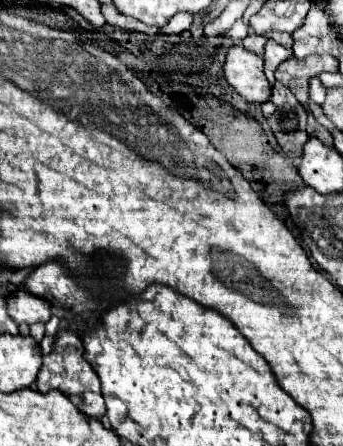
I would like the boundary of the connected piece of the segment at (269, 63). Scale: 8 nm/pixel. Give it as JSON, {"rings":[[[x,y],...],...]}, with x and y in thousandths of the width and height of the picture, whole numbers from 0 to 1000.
{"rings":[[[778,92],[767,132],[773,132],[773,168],[778,168],[778,177],[784,177],[790,186],[802,186],[796,164],[802,164],[802,155],[813,150],[813,141],[825,141],[831,132],[843,132],[848,123],[854,123],[854,119],[848,119],[843,110],[831,110],[831,105],[808,101],[802,92]]]}

